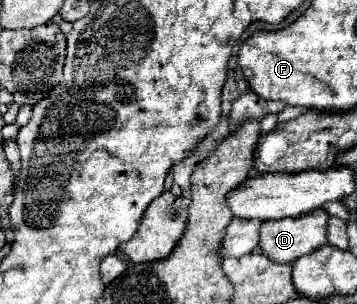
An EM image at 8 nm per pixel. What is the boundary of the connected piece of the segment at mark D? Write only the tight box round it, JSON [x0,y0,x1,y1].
[260,210,328,264]

